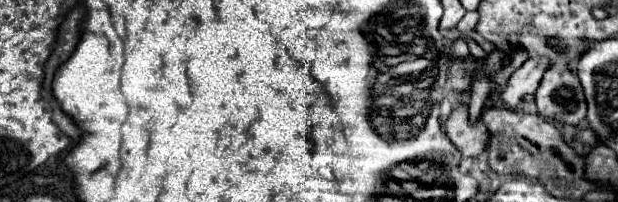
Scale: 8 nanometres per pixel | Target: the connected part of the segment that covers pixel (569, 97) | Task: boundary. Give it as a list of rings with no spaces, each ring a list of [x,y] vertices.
[[[564,57],[544,73],[544,79],[534,95],[538,115],[550,121],[578,125],[586,117],[586,99],[582,85]]]

